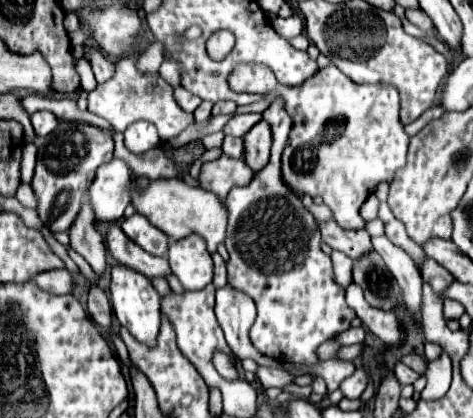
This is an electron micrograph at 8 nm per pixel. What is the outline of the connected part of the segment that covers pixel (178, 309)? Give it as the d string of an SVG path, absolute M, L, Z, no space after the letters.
M213 283L201 291L187 291L181 295L171 293L169 297L161 299L161 311L171 319L175 333L177 333L177 345L183 351L183 355L197 367L197 371L201 373L201 377L205 381L223 381L223 377L213 367L211 359L213 359L215 349L229 353L229 347L227 347L221 327L217 323L217 317L213 313L213 305L215 305L215 285Z

